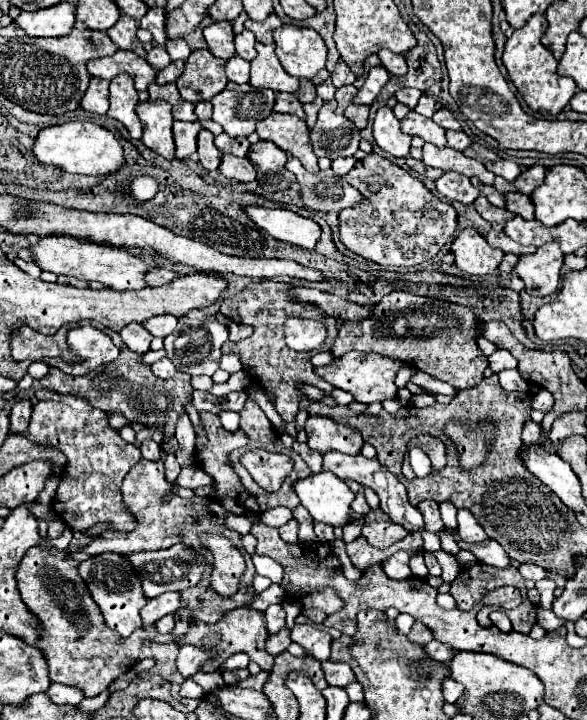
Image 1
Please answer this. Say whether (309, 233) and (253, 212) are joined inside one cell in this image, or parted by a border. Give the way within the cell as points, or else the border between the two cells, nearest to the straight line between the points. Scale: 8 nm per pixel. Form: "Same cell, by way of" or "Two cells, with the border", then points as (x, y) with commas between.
Same cell, by way of (281, 223)

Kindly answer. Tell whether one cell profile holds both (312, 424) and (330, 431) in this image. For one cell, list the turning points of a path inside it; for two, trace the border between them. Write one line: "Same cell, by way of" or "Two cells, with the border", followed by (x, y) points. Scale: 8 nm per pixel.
Same cell, by way of (321, 429)

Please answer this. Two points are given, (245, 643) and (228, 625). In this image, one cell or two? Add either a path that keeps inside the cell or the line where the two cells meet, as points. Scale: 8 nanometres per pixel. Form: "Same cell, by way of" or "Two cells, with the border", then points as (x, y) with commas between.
Same cell, by way of (236, 633)

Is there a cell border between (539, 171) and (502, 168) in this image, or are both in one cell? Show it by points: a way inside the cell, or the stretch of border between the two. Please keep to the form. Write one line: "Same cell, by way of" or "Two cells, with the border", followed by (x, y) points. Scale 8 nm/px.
Two cells, with the border (513, 183), (517, 179), (517, 176), (519, 176), (519, 174), (522, 172), (523, 168)

